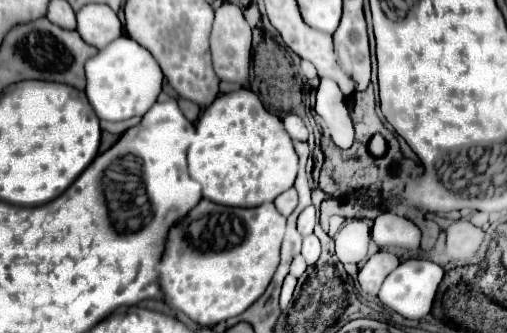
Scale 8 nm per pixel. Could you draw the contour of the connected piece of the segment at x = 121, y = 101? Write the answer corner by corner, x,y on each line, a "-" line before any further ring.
119,36
109,46
99,50
93,58
85,64
87,74
87,88
85,94
89,104
93,106
99,120
121,122
133,116
145,116
145,112
155,104
161,86
163,86
163,72
149,50
139,46
129,36

